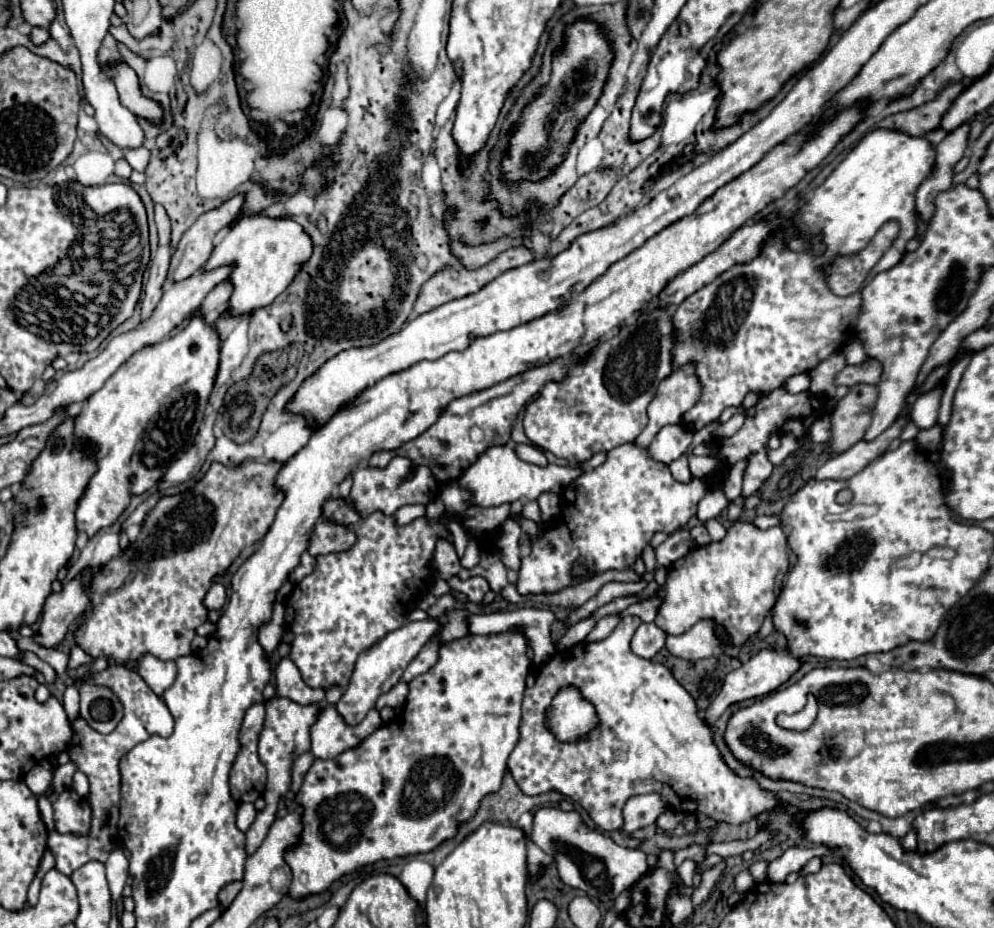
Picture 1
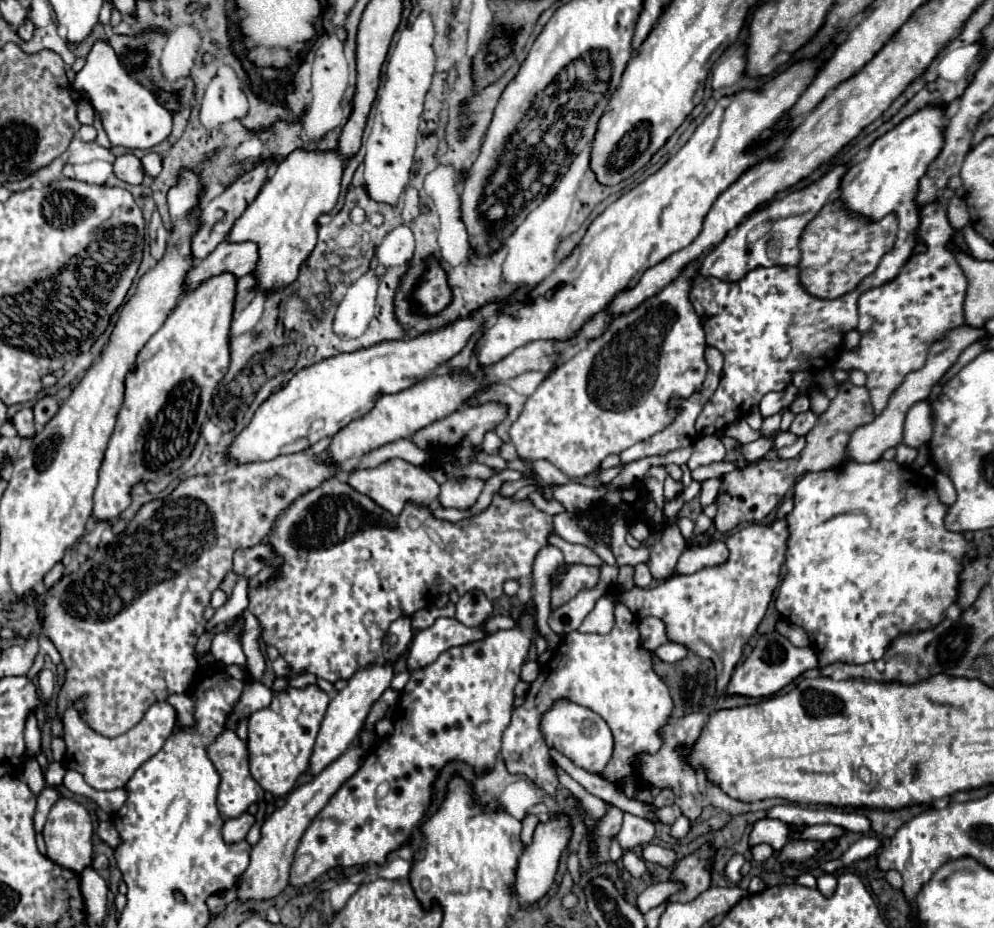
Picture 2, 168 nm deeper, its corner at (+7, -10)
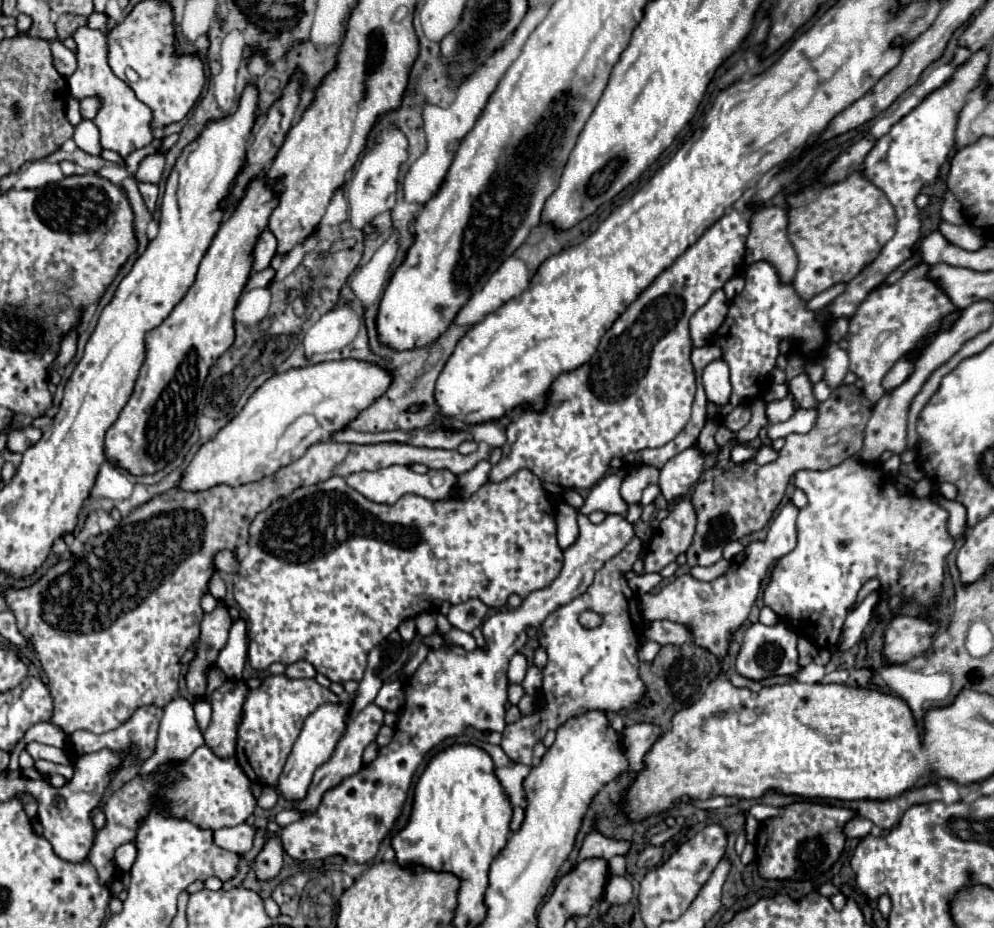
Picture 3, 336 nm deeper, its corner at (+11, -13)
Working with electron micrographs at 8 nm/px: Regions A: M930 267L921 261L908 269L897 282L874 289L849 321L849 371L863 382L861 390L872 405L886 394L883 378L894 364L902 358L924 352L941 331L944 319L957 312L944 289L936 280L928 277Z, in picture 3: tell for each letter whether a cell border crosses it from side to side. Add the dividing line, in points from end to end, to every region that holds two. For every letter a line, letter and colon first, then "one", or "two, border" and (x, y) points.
A: one

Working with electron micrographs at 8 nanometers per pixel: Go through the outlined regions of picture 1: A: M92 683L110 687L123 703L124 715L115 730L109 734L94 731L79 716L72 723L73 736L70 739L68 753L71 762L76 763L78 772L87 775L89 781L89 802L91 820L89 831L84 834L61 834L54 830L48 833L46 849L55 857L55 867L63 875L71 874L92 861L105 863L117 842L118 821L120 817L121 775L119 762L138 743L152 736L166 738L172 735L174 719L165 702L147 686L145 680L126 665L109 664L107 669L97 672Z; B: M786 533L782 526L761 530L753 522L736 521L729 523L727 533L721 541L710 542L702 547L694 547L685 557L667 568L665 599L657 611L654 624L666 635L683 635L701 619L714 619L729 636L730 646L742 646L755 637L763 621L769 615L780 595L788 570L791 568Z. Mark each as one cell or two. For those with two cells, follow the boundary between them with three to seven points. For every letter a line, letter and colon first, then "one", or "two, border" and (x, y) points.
A: one
B: one

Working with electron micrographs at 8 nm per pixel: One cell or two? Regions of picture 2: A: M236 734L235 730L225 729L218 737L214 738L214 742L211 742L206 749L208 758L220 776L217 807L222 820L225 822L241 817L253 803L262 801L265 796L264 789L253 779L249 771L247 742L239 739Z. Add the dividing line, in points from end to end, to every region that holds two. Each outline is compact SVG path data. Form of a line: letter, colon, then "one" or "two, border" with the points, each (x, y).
A: one

